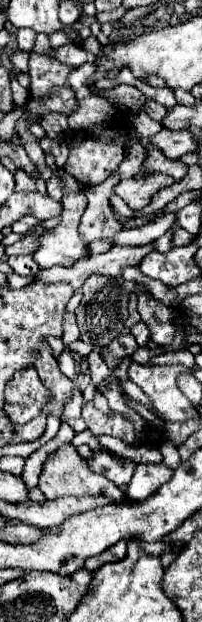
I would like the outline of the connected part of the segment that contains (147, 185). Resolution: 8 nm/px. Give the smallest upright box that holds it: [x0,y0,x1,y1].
[114,173,174,211]

